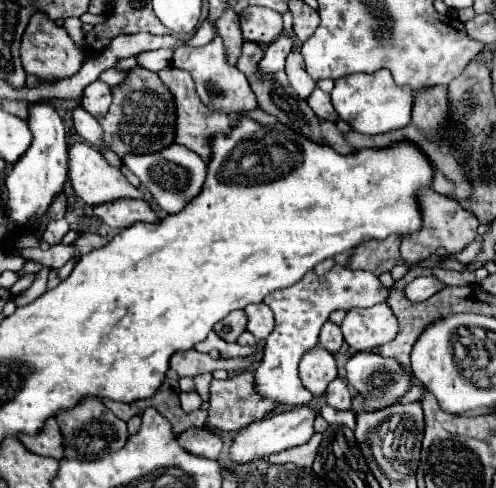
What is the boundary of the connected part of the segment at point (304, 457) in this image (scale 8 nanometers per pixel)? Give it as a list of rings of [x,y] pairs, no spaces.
[[[316,433],[308,443],[304,443],[302,447],[292,447],[290,451],[282,451],[278,455],[270,457],[270,463],[294,463],[298,467],[312,467],[318,445],[322,441],[322,435]]]

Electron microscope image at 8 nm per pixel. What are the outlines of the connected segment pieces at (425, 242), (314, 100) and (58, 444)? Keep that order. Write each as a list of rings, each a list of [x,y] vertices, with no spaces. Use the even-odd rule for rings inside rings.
[[[422,189],[422,191],[418,191],[418,207],[422,211],[422,227],[418,233],[404,235],[402,245],[400,245],[400,253],[402,253],[402,259],[406,265],[410,265],[410,267],[418,265],[420,261],[424,261],[432,253],[436,253],[440,247],[448,255],[454,255],[476,239],[476,229],[480,225],[478,219],[474,219],[474,215],[464,211],[454,199],[440,195],[432,189]]]
[[[318,87],[314,89],[314,93],[310,95],[308,99],[308,105],[314,109],[314,113],[320,117],[320,119],[328,119],[328,121],[338,121],[338,113],[334,111],[332,107],[332,101],[330,101],[330,95],[320,91]]]
[[[48,419],[42,435],[38,437],[28,437],[28,435],[20,435],[22,445],[42,457],[54,457],[58,461],[64,459],[64,443],[62,443],[62,433],[60,427],[56,423],[56,419]]]

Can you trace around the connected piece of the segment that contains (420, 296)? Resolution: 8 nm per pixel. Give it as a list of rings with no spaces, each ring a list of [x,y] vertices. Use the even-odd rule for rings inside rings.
[[[416,277],[414,281],[406,283],[402,287],[406,299],[410,299],[412,303],[422,303],[426,299],[430,299],[436,291],[440,291],[444,287],[444,283],[440,279],[432,279],[432,277]]]

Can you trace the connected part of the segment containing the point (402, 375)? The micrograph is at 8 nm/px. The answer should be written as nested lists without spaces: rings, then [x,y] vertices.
[[[356,353],[348,359],[346,371],[348,371],[348,375],[346,375],[348,385],[364,399],[364,405],[362,405],[360,413],[380,411],[380,409],[386,409],[390,405],[396,405],[408,393],[408,389],[412,387],[410,371],[406,371],[392,357],[380,357],[380,355],[372,355],[372,353]]]

